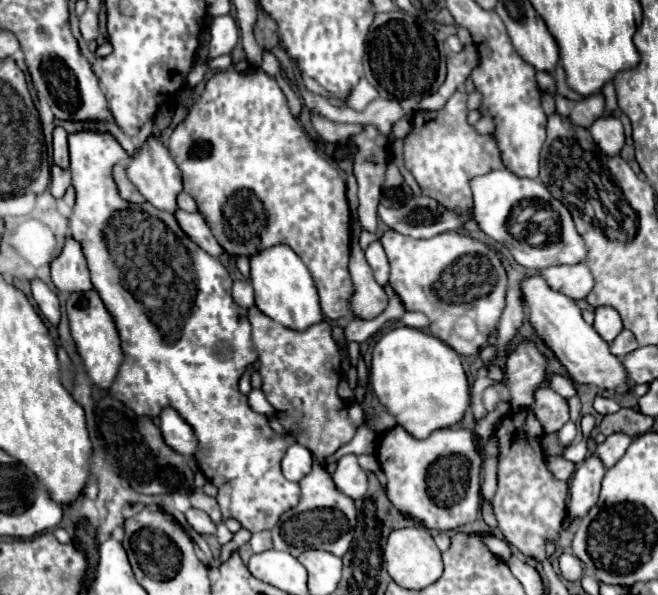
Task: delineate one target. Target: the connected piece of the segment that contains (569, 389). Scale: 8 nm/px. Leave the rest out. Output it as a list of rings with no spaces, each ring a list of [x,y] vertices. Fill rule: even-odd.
[[[550,376],[550,386],[558,392],[558,394],[562,394],[564,398],[572,398],[574,394],[576,394],[576,388],[574,388],[574,382],[570,380],[570,378],[564,378],[564,376]]]

